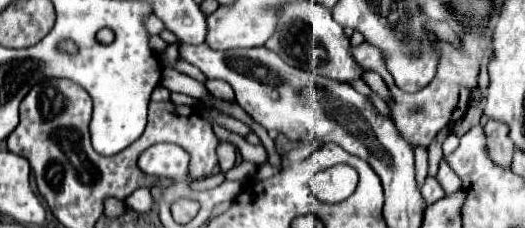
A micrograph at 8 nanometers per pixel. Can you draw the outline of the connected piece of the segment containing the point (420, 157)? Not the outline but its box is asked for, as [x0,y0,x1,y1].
[415,147,427,187]

